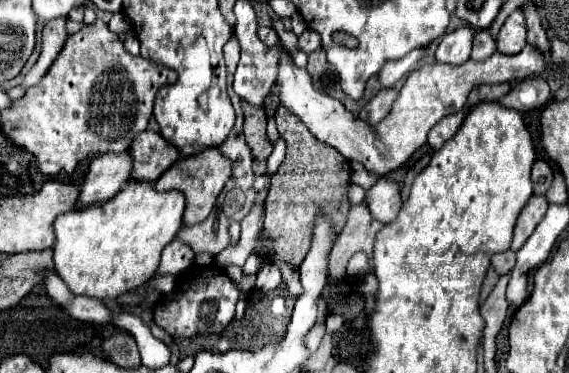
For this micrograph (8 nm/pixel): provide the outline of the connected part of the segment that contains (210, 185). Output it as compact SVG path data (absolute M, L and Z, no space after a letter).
M205 149L191 157L181 157L177 163L171 165L169 171L161 175L161 179L155 183L157 191L181 191L185 195L185 213L183 213L183 227L191 227L195 223L201 223L211 213L221 189L231 177L231 161L219 153L219 149Z

